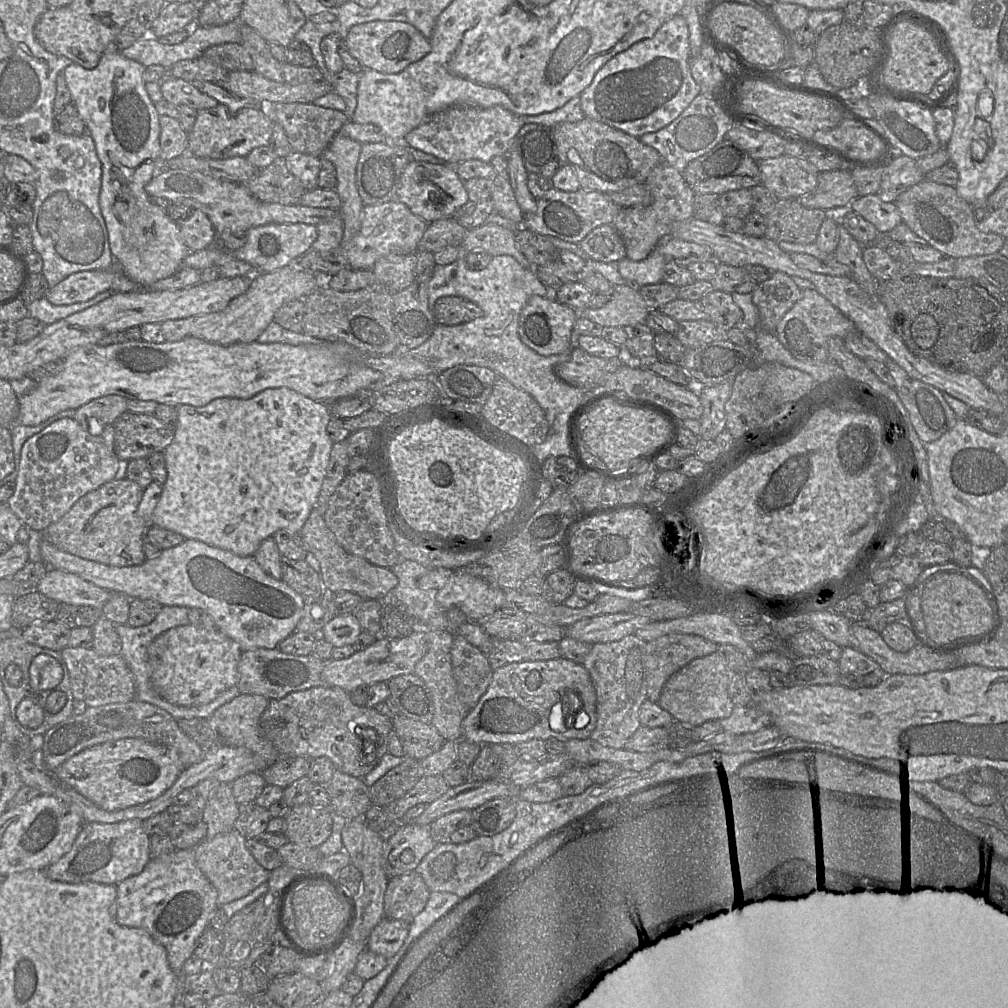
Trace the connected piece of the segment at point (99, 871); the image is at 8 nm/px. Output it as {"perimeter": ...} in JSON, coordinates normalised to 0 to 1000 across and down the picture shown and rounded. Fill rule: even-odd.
{"perimeter":[[[130,813],[113,816],[86,815],[70,842],[55,857],[46,861],[45,866],[50,872],[60,875],[116,878],[140,866],[150,851],[149,828],[143,821],[143,814]]]}

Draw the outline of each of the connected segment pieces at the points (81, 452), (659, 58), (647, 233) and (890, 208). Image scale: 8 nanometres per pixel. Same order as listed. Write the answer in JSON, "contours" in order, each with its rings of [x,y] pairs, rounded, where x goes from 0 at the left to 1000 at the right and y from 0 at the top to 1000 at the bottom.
{"contours":[[[[71,415],[60,416],[24,438],[15,487],[6,500],[22,520],[44,528],[78,494],[111,477],[118,461],[113,447],[112,422],[87,425]]],[[[673,14],[662,20],[648,37],[633,41],[596,66],[587,82],[575,93],[576,106],[580,115],[632,137],[659,127],[673,117],[696,92],[695,85],[687,75],[684,65],[685,57],[684,27],[678,15]]],[[[656,161],[640,179],[648,200],[641,205],[616,206],[607,223],[616,234],[621,255],[627,259],[640,257],[652,244],[657,235],[665,234],[665,223],[688,215],[688,189],[679,179],[677,172],[661,161]]],[[[868,193],[852,194],[843,207],[865,221],[872,231],[881,231],[895,221],[893,210],[886,200],[878,200]]]]}

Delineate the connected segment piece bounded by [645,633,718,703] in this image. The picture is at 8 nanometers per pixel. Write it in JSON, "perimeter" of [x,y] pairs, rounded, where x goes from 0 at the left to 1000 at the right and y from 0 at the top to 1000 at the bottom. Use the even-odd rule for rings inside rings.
{"perimeter":[[[667,628],[642,637],[640,648],[641,693],[652,697],[661,676],[688,654],[701,651],[712,644],[712,639],[692,630]]]}

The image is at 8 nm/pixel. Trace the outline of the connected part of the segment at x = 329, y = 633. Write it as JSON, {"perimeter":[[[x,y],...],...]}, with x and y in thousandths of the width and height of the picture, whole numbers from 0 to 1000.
{"perimeter":[[[348,608],[333,610],[319,624],[318,631],[330,642],[351,640],[359,623],[356,615]]]}

